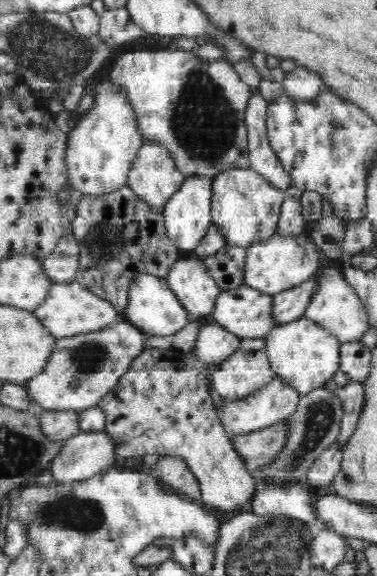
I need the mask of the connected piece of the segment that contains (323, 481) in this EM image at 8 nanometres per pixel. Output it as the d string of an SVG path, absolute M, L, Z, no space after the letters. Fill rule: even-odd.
M336 443L326 448L307 471L305 482L311 487L331 487L341 468L343 449Z

